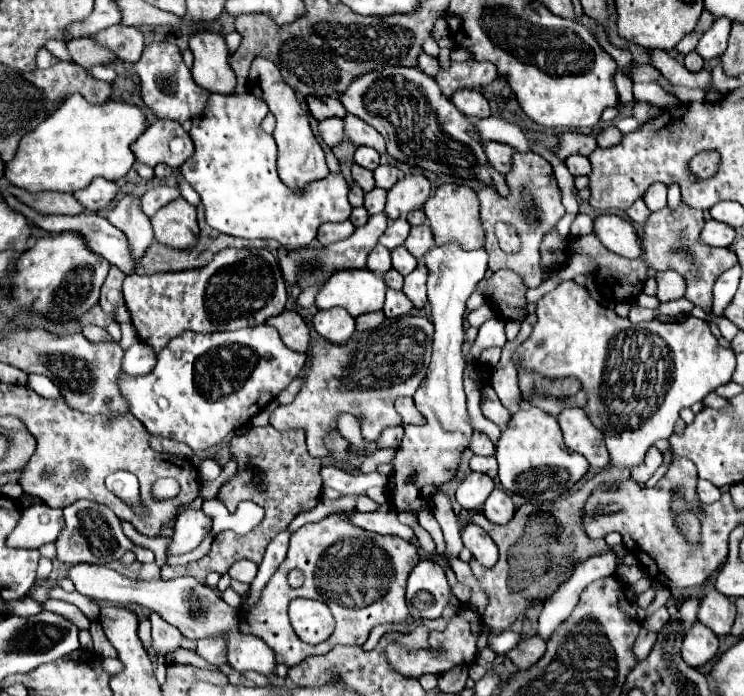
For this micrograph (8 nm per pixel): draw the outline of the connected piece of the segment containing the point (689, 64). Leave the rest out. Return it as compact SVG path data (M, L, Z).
M689 52L689 54L685 56L685 68L691 70L691 72L703 70L703 58L701 58L697 52Z

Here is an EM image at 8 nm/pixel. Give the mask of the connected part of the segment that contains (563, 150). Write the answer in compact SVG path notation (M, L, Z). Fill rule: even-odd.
M563 132L557 158L565 160L571 154L589 156L595 148L597 148L597 140L593 136L585 136L585 134L579 134L579 132Z

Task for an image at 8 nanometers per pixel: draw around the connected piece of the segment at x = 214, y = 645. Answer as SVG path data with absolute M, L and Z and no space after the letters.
M203 638L203 640L197 640L197 650L195 652L201 658L205 658L209 664L213 664L213 666L219 666L219 664L227 662L225 646L223 646L221 638Z

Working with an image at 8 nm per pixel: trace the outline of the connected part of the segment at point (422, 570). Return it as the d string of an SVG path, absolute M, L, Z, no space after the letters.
M421 560L407 580L409 614L431 620L441 618L449 598L451 588L443 568L433 560Z

